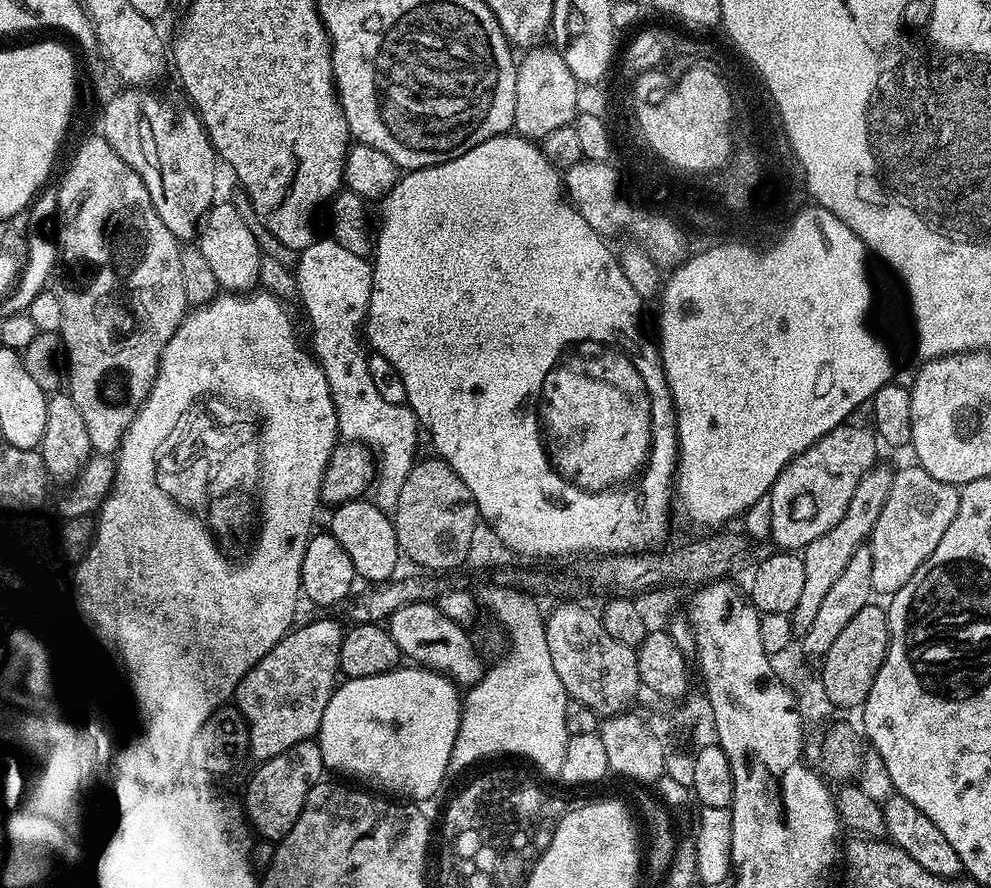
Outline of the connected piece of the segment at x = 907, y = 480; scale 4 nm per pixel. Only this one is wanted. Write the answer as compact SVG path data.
M911 467L893 475L890 498L886 498L886 506L882 506L882 514L878 514L878 522L874 522L874 530L866 541L872 559L870 586L877 597L890 598L914 578L918 566L934 554L942 534L946 534L954 514L958 514L960 488L938 482L922 467Z

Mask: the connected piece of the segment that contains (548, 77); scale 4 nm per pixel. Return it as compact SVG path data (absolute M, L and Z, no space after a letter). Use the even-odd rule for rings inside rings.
M537 46L529 49L516 70L514 98L514 128L525 140L538 142L543 133L558 130L558 126L572 124L578 115L581 85L555 47Z

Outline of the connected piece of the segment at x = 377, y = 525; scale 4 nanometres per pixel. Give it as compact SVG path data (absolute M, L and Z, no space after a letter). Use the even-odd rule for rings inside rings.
M368 498L347 500L344 504L335 505L331 509L332 525L330 531L342 548L350 554L355 570L361 581L369 580L369 585L383 584L397 575L396 567L402 559L398 534L393 524L393 517L385 509L377 506Z

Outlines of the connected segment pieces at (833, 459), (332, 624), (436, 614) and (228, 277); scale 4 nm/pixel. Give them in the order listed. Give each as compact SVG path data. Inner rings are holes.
M845 422L830 434L818 438L814 446L802 450L778 474L772 491L766 497L768 524L772 527L771 543L780 550L802 550L814 538L838 526L838 518L846 514L854 486L858 486L868 469L877 463L878 437L871 427Z
M312 620L302 624L293 627L274 650L264 655L245 676L242 685L243 691L248 691L256 703L256 716L260 719L258 748L268 758L280 756L295 744L311 740L319 733L332 691L341 675L340 651L345 625L336 620Z
M423 600L402 606L402 610L388 617L386 627L401 655L412 659L409 661L442 672L460 686L471 686L483 680L486 664L475 642L468 637L464 629L467 627L461 621L448 618L435 603Z
M213 203L208 213L202 218L202 227L198 232L198 246L202 254L206 254L206 262L210 262L210 267L214 270L214 278L218 278L221 289L232 294L244 294L257 287L260 279L260 262L262 253L259 242L256 241L255 234L251 232L251 226L247 219L232 204Z

